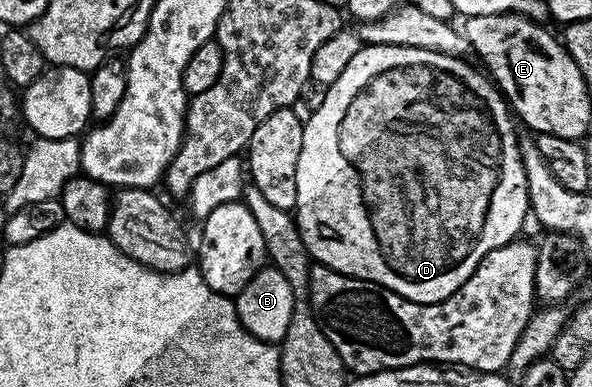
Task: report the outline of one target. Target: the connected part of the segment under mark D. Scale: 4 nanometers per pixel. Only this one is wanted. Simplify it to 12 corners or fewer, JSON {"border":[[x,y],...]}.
{"border":[[364,44],[304,123],[319,265],[434,304],[529,217],[483,69]]}

